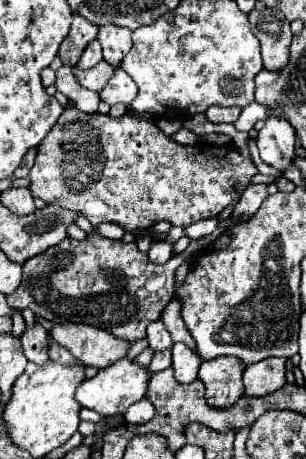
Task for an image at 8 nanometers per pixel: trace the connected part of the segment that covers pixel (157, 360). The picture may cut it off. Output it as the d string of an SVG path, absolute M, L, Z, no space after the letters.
M170 350L160 352L160 354L154 354L152 364L148 366L148 374L152 376L152 374L156 374L156 372L164 370L164 368L170 368L170 366L172 366L172 356L170 356Z

